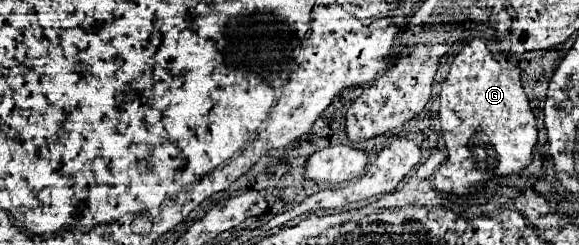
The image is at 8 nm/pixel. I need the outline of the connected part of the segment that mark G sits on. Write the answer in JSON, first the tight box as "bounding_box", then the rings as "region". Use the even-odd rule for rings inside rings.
{"bounding_box":[435,38,537,194],"region":[[[473,38],[463,52],[459,52],[451,64],[451,70],[441,84],[441,110],[439,110],[439,120],[443,128],[443,138],[447,146],[447,160],[445,164],[439,166],[435,174],[435,184],[439,192],[449,192],[449,194],[467,194],[473,186],[503,176],[511,172],[519,172],[531,162],[533,156],[533,146],[537,142],[537,120],[531,112],[528,98],[523,92],[521,80],[519,80],[519,66],[513,66],[509,62],[507,54],[501,54],[497,58],[489,48],[487,40],[483,38]]]}

